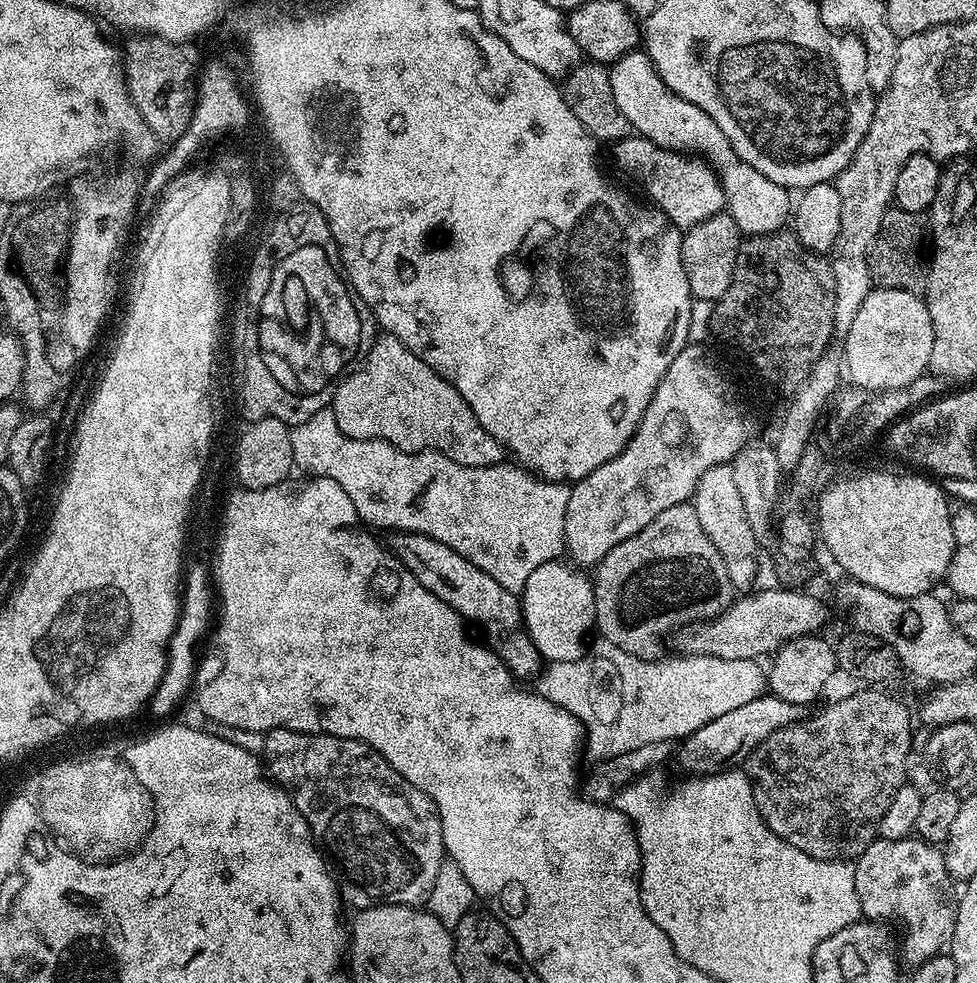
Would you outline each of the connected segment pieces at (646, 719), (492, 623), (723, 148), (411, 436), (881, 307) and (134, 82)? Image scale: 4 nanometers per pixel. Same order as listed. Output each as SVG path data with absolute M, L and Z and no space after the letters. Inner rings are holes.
M603 638L597 641L592 649L589 647L576 661L549 663L538 680L540 695L554 702L554 706L562 706L562 710L574 714L574 718L583 724L586 756L592 762L616 758L650 742L667 739L681 741L694 730L706 726L706 722L714 722L714 718L722 718L722 714L727 714L729 710L743 706L746 702L754 702L754 698L765 695L768 688L766 668L759 659L727 661L720 657L676 654L673 660L665 659L663 662L629 656L624 662L628 664L611 664L613 653L608 641Z
M393 531L389 536L392 537L386 540L388 551L403 562L406 570L410 570L410 574L414 574L414 578L418 578L418 582L426 586L436 600L446 602L446 606L463 616L469 625L477 624L484 631L487 647L498 654L501 664L506 665L517 681L525 682L531 676L536 678L541 675L542 659L522 627L523 610L517 593L506 590L500 582L494 582L494 578L490 578L484 570L478 570L475 560L462 558L462 554L437 539L416 532Z
M647 51L627 52L608 68L610 86L614 90L614 102L618 102L618 110L626 114L626 122L630 122L633 133L645 136L659 148L668 148L672 152L699 154L708 161L708 165L716 172L724 191L724 203L728 215L734 218L741 233L745 237L761 236L781 231L784 224L789 223L790 213L794 208L794 200L789 189L778 182L770 182L766 174L758 174L754 166L750 166L730 146L730 138L722 134L718 122L706 114L694 102L686 102L658 74L654 62Z
M387 334L377 335L368 355L352 369L335 387L336 393L330 405L330 415L342 434L359 440L385 440L401 448L403 452L437 452L458 466L494 466L506 460L506 449L474 418L468 400L454 390L446 378L442 378L422 358L418 358L398 338Z
M875 287L862 302L844 340L844 368L855 387L872 394L901 389L929 369L934 332L928 305L917 293Z
M132 34L122 47L122 63L124 77L128 83L128 93L148 129L152 131L157 141L173 142L186 130L197 99L198 92L194 87L194 74L192 78L192 64L188 61L185 49L181 45L173 44L171 40L151 34Z

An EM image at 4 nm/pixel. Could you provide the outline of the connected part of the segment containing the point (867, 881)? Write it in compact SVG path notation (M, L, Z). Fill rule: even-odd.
M879 838L863 845L859 856L855 857L854 886L858 890L860 911L869 920L893 922L897 920L908 933L902 936L902 956L915 966L931 956L937 955L940 948L951 941L956 921L955 903L940 904L944 900L944 883L949 883L948 871L944 869L944 854L939 847L927 844L919 838L902 840L881 840Z

